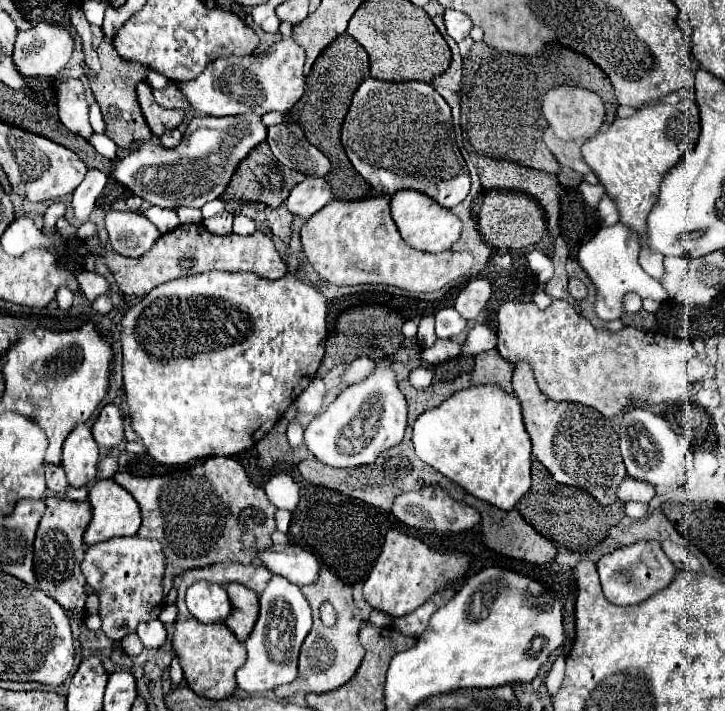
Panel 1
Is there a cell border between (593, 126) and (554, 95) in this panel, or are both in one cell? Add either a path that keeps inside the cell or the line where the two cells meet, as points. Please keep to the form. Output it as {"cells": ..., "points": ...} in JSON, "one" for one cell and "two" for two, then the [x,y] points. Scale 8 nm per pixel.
{"cells":"one","points":[[573,113]]}

